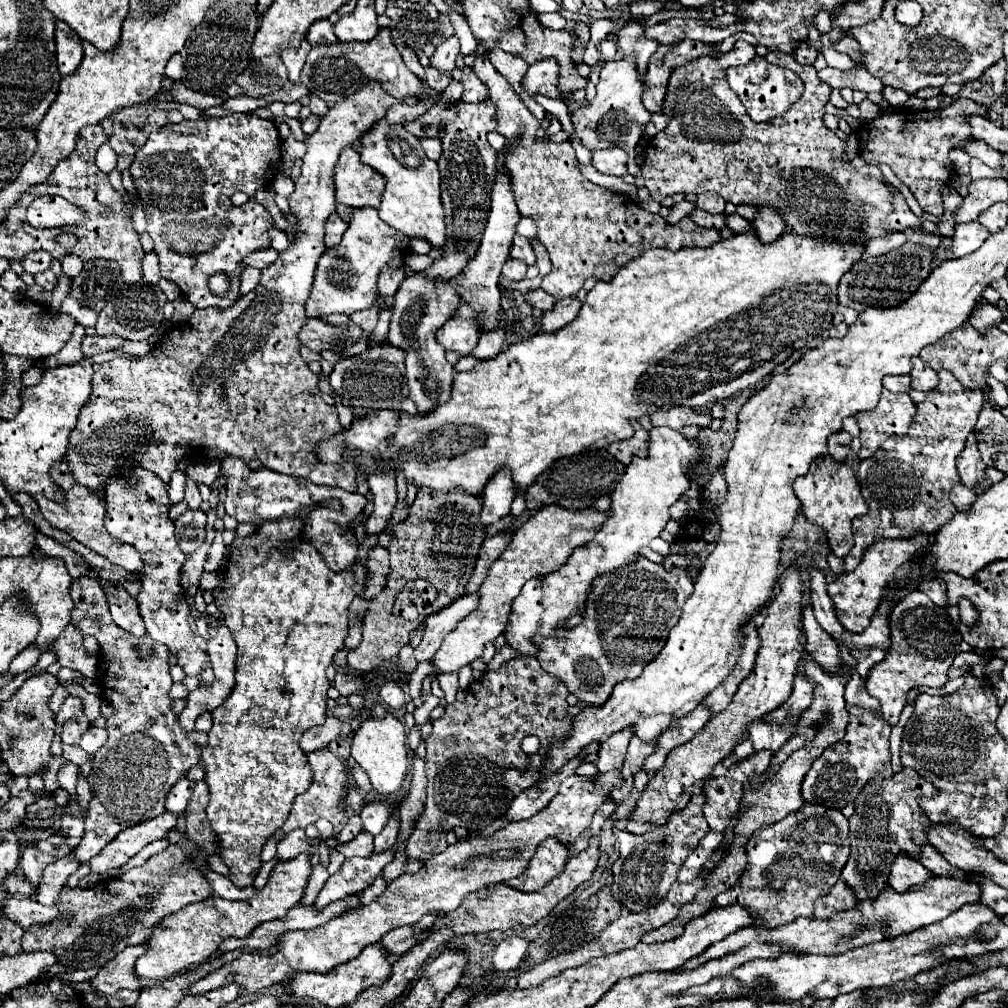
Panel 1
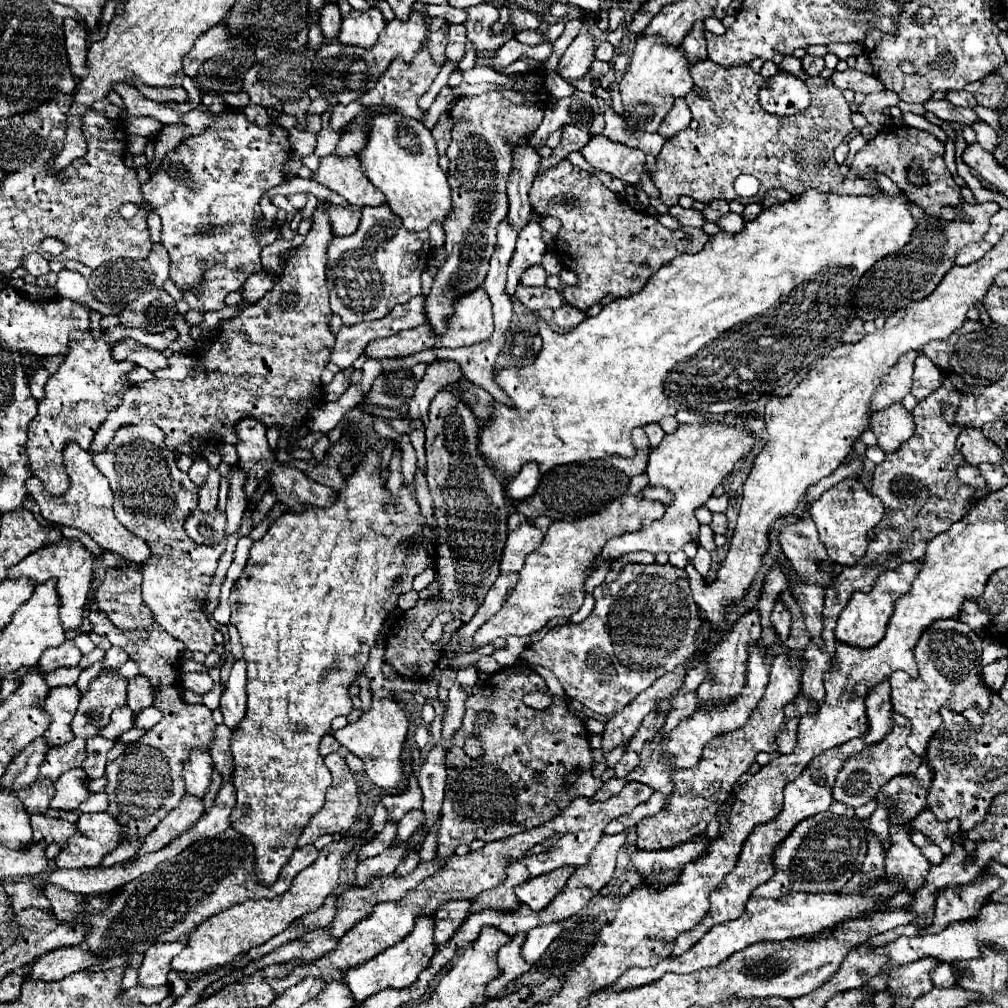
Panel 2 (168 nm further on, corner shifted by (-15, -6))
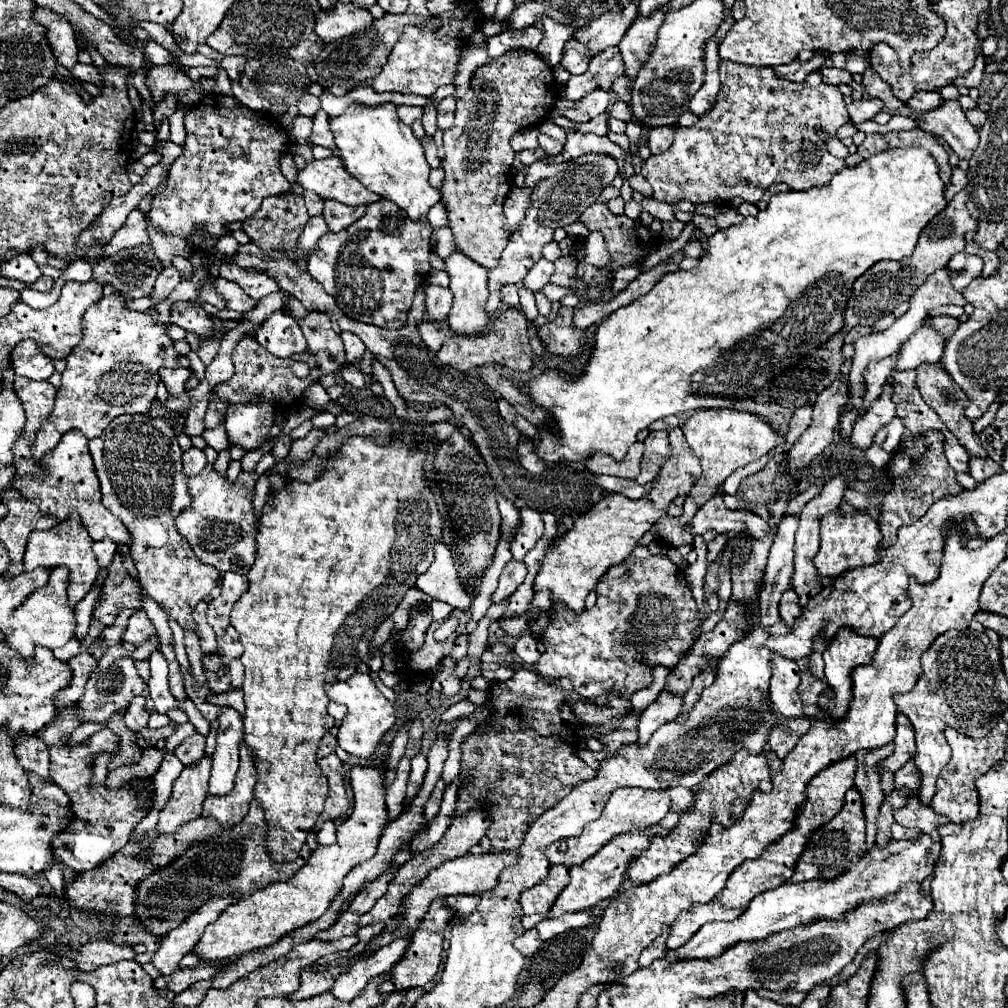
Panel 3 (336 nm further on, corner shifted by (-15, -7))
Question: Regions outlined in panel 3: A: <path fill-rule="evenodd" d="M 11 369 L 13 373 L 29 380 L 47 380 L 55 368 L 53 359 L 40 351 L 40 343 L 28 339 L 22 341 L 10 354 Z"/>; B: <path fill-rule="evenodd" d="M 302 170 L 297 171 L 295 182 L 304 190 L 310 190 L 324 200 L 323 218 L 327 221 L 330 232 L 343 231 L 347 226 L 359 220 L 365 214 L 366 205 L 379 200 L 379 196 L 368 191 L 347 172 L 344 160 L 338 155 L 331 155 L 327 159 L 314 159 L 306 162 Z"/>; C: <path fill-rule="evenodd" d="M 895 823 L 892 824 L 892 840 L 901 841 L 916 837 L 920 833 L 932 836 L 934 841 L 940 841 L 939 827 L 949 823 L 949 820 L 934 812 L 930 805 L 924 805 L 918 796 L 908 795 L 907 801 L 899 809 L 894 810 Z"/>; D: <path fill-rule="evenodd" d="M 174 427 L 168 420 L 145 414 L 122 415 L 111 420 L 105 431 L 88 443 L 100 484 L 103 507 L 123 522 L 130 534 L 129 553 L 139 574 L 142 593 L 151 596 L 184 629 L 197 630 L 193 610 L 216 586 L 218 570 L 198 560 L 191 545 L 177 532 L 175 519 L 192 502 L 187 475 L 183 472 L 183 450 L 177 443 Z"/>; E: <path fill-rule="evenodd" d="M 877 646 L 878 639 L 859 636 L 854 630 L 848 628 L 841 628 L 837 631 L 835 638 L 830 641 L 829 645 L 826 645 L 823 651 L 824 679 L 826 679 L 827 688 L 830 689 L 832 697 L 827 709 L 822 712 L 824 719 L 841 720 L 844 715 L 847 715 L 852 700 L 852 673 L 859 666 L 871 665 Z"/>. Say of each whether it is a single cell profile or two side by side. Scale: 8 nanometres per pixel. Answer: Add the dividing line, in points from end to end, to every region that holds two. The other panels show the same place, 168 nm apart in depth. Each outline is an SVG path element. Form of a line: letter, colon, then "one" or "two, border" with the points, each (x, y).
A: one
B: two, border (324, 200), (327, 198), (334, 199), (351, 206), (357, 204), (365, 205)
C: two, border (895, 823), (906, 828), (915, 828), (920, 832)
D: one
E: one

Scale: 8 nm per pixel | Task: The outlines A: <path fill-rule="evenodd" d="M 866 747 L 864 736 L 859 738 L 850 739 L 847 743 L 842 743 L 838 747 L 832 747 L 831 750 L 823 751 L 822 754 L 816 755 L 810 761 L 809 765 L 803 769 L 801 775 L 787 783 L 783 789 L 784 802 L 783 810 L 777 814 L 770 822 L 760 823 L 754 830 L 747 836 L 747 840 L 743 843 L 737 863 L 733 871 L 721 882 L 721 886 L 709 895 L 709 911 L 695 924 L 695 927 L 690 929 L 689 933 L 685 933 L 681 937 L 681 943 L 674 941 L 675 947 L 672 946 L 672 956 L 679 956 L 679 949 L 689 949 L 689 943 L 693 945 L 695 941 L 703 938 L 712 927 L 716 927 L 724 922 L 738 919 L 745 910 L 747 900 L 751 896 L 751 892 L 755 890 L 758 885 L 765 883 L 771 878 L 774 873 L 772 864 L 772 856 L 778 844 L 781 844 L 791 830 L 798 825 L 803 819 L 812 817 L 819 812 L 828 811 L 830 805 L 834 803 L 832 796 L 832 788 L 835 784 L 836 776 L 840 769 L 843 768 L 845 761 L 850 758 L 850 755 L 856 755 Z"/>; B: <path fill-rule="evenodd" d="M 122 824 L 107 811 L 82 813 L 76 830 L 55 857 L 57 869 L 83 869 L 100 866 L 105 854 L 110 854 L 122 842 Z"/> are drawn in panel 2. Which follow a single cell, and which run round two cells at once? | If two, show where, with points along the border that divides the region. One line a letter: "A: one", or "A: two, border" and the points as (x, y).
A: one
B: one

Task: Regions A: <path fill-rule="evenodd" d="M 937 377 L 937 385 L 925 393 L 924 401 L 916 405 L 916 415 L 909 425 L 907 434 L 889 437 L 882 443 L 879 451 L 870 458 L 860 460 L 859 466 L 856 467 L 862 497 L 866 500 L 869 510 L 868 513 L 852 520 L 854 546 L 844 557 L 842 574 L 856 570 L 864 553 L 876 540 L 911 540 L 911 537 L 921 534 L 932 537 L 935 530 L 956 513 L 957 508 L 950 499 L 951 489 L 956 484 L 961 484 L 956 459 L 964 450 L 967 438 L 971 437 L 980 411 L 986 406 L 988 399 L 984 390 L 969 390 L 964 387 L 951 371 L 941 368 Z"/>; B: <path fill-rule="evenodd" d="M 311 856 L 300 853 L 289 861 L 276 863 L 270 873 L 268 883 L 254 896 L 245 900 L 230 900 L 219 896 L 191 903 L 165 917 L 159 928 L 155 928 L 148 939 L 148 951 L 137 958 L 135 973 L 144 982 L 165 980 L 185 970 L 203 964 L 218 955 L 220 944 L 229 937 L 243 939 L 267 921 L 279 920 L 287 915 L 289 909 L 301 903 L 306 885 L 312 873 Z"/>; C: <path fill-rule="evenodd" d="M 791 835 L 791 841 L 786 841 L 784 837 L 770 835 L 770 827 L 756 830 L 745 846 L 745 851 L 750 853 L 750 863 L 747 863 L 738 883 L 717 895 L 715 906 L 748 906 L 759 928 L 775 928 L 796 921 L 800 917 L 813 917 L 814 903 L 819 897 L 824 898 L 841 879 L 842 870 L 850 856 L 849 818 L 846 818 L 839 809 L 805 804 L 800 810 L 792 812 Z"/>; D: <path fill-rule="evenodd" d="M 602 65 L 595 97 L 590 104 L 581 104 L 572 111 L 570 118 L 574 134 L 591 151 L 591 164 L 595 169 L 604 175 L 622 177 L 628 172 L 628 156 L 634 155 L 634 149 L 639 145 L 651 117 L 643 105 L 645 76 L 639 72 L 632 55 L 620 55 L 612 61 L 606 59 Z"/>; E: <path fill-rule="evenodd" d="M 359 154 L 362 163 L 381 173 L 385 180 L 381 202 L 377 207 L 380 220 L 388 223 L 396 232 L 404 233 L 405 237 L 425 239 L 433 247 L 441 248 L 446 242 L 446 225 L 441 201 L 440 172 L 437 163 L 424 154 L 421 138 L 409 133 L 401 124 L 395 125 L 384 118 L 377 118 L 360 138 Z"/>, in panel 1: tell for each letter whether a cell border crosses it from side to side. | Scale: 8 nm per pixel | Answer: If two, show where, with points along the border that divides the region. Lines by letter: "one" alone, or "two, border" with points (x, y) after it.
A: one
B: one
C: one
D: two, border (591, 152), (594, 149), (618, 147), (628, 155)
E: one

